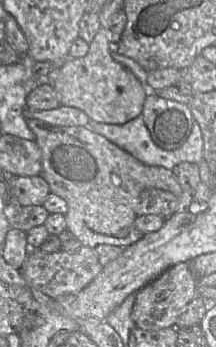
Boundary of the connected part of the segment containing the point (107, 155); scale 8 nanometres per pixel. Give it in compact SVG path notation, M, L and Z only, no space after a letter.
M28 119L27 125L34 133L35 142L42 152L41 175L49 184L51 192L67 203L68 211L65 214L67 229L82 246L95 248L100 244L108 244L125 248L137 242L143 236L134 226L137 217L136 206L141 192L147 188L157 188L180 197L184 191L171 170L143 164L127 151L93 132L89 129L89 125L60 127L37 119Z

